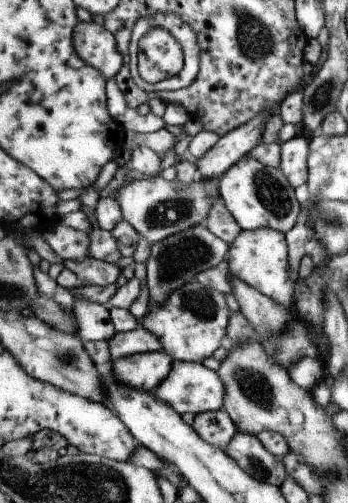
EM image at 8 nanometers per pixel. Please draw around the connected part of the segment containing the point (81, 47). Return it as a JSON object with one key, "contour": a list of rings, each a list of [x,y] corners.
{"contour":[[[92,21],[78,23],[74,45],[78,55],[94,69],[101,70],[106,81],[114,79],[127,62],[120,53],[116,36],[108,28]]]}

